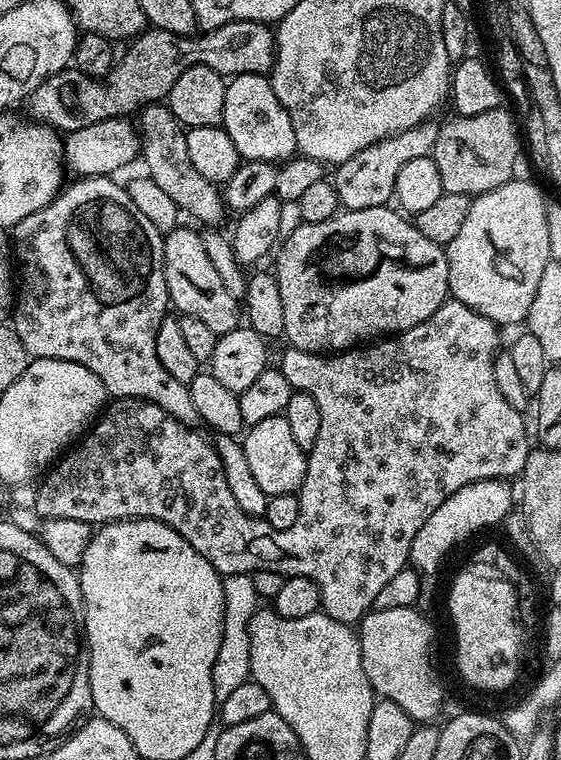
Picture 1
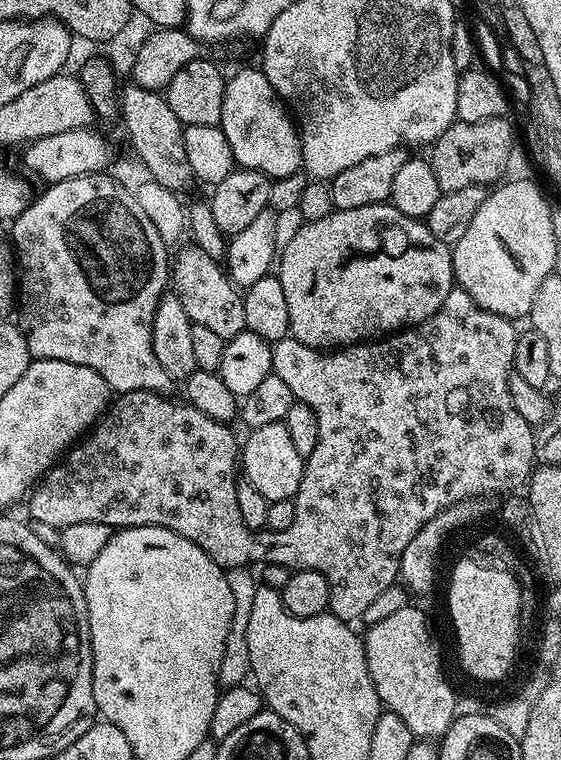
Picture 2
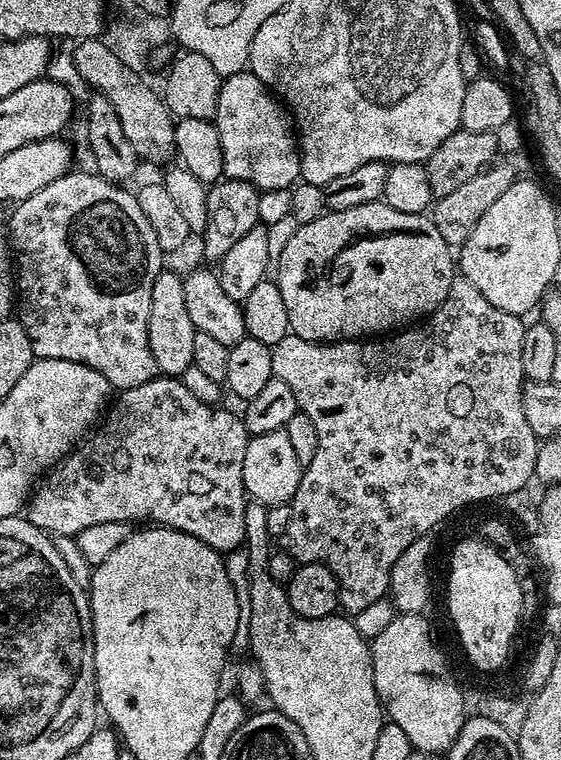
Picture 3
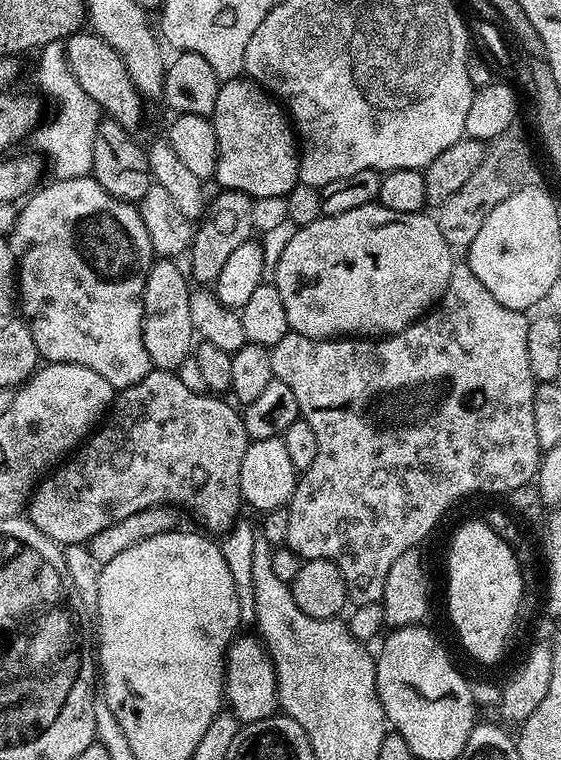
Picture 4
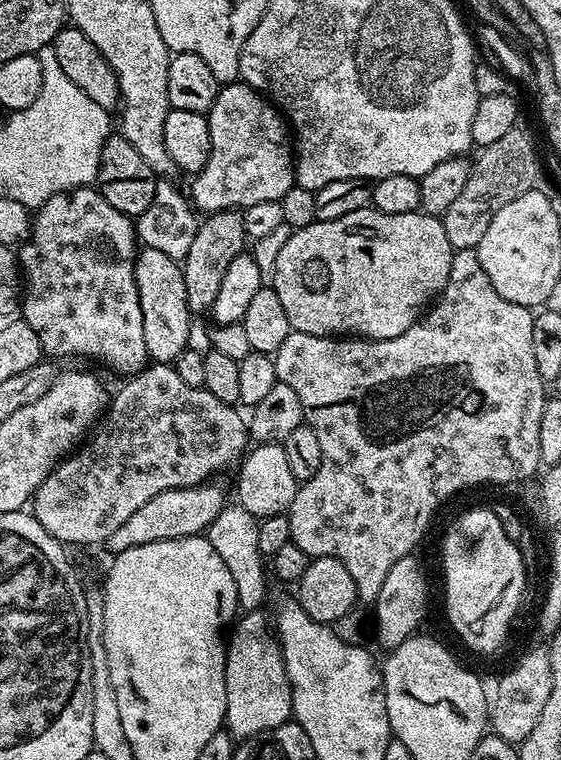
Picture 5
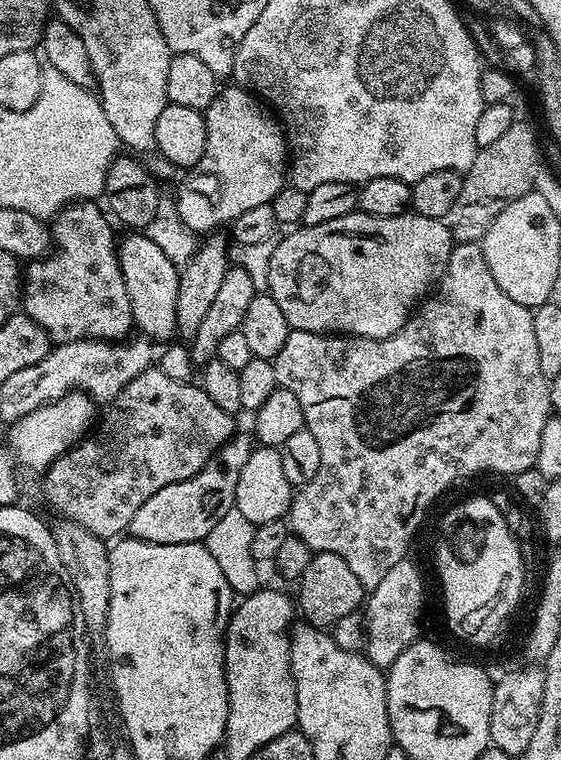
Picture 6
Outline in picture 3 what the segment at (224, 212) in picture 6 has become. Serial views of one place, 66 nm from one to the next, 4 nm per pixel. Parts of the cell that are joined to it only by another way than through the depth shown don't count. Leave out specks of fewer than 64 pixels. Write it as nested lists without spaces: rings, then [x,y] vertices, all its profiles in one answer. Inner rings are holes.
[[[251,70],[223,77],[214,123],[218,138],[222,138],[227,179],[250,182],[261,192],[291,189],[300,180],[300,149],[293,121],[285,105]]]

